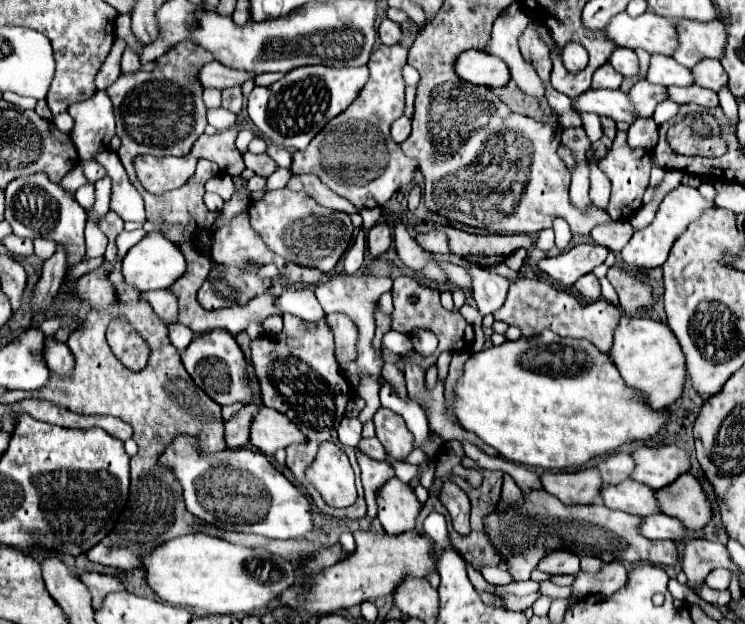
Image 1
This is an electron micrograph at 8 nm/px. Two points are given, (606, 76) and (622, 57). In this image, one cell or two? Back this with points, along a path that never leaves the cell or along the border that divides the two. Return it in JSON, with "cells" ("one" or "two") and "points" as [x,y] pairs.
{"cells":"two","points":[[609,61],[609,64],[611,64],[611,66],[617,72],[620,72],[624,77]]}

